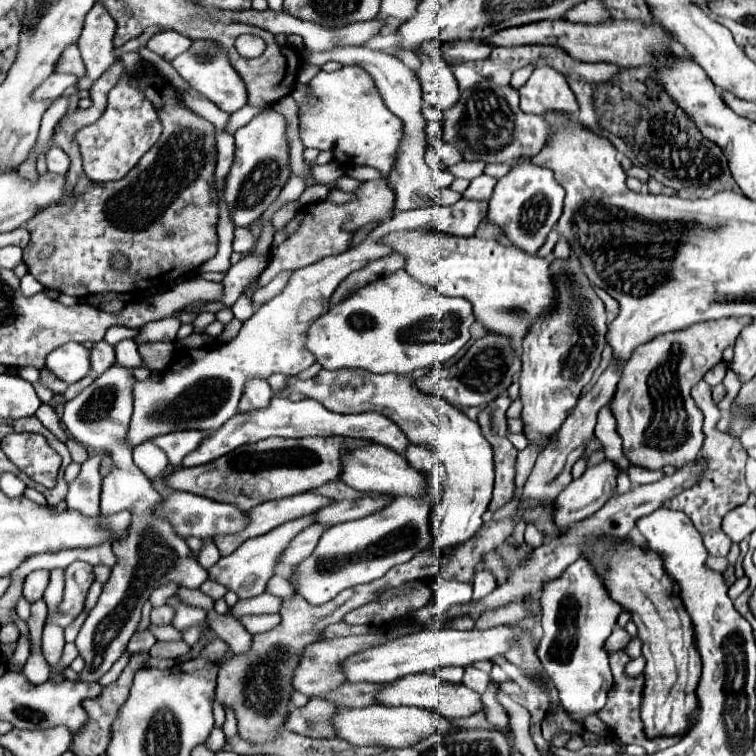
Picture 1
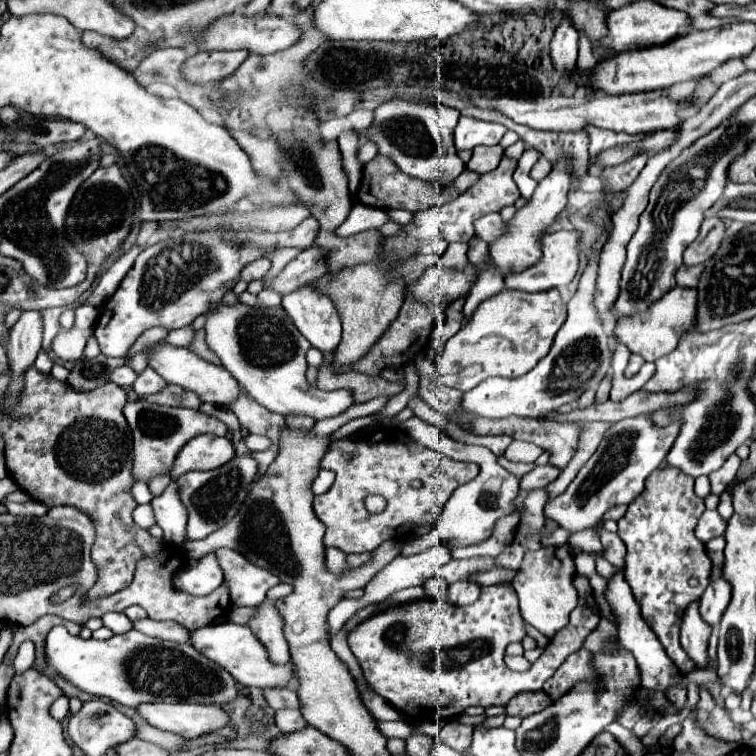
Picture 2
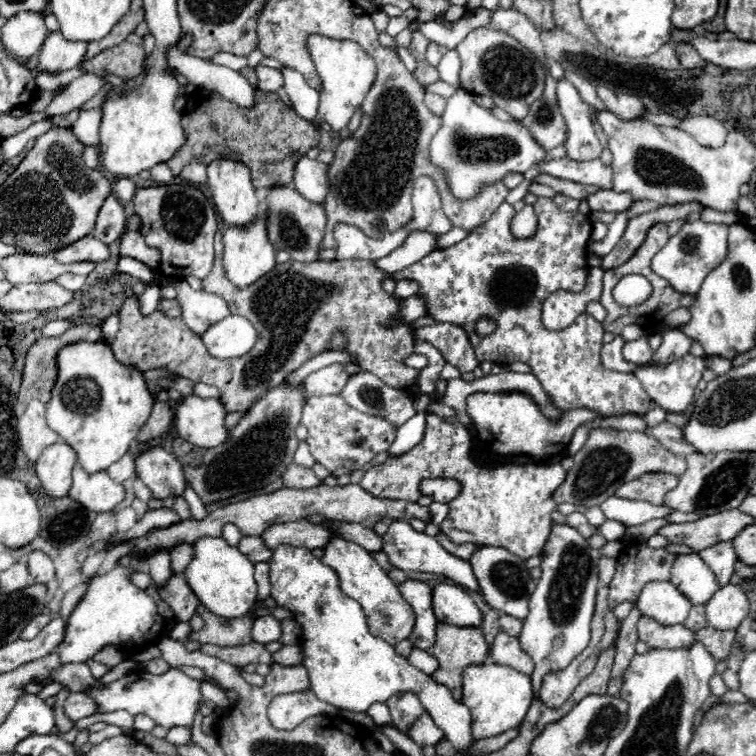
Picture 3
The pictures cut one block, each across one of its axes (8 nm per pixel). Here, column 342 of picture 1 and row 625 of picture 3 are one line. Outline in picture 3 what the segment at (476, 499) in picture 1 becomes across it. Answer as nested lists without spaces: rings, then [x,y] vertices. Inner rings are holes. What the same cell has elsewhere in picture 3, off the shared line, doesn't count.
[[[334,538],[328,546],[324,546],[322,562],[336,570],[342,592],[346,592],[346,596],[358,600],[358,604],[362,604],[362,610],[366,612],[366,620],[368,620],[368,626],[374,636],[382,638],[384,642],[388,642],[392,646],[398,644],[396,636],[398,636],[400,628],[404,628],[404,638],[410,636],[410,632],[414,628],[414,612],[406,604],[406,600],[400,596],[394,582],[386,576],[386,572],[372,558],[370,552],[366,552],[362,546],[358,546],[354,542]]]

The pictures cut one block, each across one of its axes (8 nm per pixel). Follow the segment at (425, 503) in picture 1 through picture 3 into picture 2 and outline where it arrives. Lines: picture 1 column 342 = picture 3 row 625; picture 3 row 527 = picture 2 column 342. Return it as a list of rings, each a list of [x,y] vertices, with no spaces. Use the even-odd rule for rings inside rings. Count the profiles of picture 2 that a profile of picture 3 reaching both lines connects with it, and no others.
[[[326,548],[326,562],[328,562],[328,568],[332,572],[344,572],[344,570],[348,570],[348,566],[346,566],[346,554],[342,550]]]

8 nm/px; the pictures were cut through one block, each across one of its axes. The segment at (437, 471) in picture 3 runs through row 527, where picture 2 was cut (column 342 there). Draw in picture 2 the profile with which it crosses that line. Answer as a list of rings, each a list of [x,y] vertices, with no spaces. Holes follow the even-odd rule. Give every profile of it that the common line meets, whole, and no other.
[[[380,428],[372,434],[368,434],[366,438],[356,438],[356,440],[338,440],[332,442],[326,456],[320,462],[322,468],[332,470],[336,474],[336,480],[332,484],[332,488],[314,498],[314,512],[316,516],[324,522],[326,526],[326,536],[324,536],[324,544],[326,546],[344,546],[344,552],[372,552],[376,550],[382,542],[388,540],[396,540],[396,542],[410,542],[412,534],[418,526],[428,526],[434,528],[438,518],[440,518],[440,510],[444,510],[448,498],[452,496],[452,492],[460,486],[466,484],[470,480],[474,480],[480,474],[480,466],[478,464],[468,464],[468,462],[454,462],[450,458],[444,456],[434,456],[434,450],[428,446],[422,446],[418,442],[414,442],[412,438],[408,438],[408,434],[402,428]],[[419,480],[422,487],[415,489],[410,486],[410,482]],[[368,494],[380,494],[388,500],[386,508],[382,514],[370,514],[364,508],[364,498]]]

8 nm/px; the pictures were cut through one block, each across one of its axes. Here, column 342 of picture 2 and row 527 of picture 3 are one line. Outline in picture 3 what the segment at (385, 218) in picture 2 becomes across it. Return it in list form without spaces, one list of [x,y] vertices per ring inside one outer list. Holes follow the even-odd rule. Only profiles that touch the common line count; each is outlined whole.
[[[226,524],[224,526],[224,530],[222,530],[222,538],[228,542],[228,544],[238,544],[240,542],[240,538],[242,538],[242,534],[240,534],[240,530],[234,526],[234,524]]]

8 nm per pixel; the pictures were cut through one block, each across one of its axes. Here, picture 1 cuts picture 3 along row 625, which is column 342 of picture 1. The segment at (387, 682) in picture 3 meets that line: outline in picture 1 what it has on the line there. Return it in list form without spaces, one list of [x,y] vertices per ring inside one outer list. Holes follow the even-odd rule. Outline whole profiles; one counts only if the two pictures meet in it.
[[[398,270],[352,292],[320,316],[308,330],[308,350],[328,370],[364,368],[374,374],[410,374],[456,356],[470,340],[472,322],[474,314],[466,298],[442,296]]]

